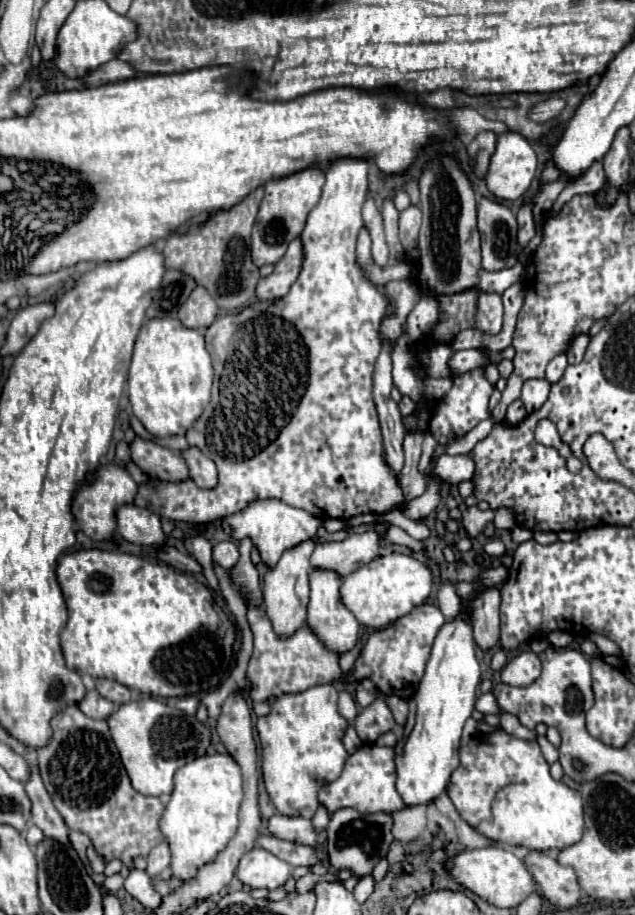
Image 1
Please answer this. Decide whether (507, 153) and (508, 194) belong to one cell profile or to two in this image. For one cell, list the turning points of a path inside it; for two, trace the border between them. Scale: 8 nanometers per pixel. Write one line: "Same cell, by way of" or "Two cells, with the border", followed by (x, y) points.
Same cell, by way of (500, 167), (511, 179)

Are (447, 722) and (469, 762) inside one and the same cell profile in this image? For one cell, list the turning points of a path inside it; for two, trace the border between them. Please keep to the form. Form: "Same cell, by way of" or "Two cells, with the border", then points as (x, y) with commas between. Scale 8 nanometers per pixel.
Two cells, with the border (446, 791), (451, 774), (458, 768), (458, 765), (460, 764), (459, 748), (462, 746), (462, 743)

